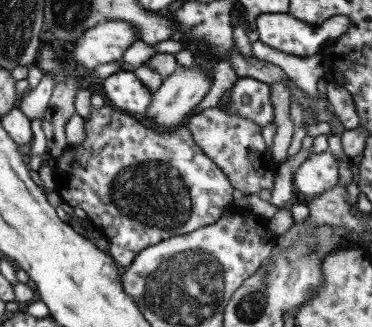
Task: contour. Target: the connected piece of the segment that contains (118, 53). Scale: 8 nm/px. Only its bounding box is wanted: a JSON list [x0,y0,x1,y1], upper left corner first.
[72,20,136,72]

